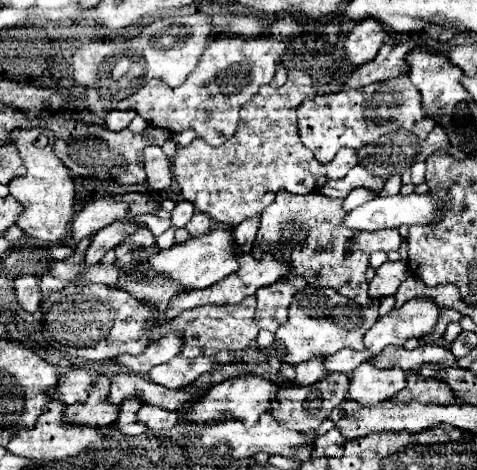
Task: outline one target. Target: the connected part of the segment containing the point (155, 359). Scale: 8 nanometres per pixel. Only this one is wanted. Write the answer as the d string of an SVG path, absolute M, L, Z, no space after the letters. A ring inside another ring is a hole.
M166 334L162 336L158 342L152 342L142 354L138 356L130 356L130 354L122 354L116 358L116 364L124 370L134 370L134 372L150 372L154 366L164 364L168 360L172 360L174 356L178 356L182 352L184 346L184 338L180 334Z

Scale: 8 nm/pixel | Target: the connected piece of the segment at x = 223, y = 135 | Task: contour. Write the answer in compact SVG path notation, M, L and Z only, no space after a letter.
M224 36L224 38L214 38L210 42L210 46L206 48L200 66L188 76L188 80L178 86L178 88L170 88L166 82L162 80L150 80L146 86L142 86L140 90L136 90L132 96L120 100L120 102L112 102L110 110L136 110L148 124L158 126L158 128L166 128L172 132L182 132L192 128L198 138L202 138L204 142L208 142L210 146L220 146L224 144L238 126L238 110L242 108L242 104L246 104L260 88L260 84L270 84L274 78L274 70L278 60L288 52L290 48L290 40L266 40L268 36L260 36L260 40L240 40L240 36Z

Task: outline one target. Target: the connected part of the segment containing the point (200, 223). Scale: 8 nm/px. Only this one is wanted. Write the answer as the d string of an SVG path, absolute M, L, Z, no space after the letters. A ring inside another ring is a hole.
M196 212L192 220L186 224L186 230L190 232L192 238L196 238L196 236L204 236L204 232L210 232L212 226L214 222L210 216L204 216L204 212Z

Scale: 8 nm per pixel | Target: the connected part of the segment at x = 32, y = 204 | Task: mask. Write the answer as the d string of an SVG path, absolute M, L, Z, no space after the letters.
M16 132L12 134L12 138L28 170L24 178L16 178L8 184L10 194L24 206L24 212L20 214L16 224L32 238L50 244L64 244L70 234L70 222L74 218L74 204L76 204L76 190L72 176L68 168L64 168L64 164L58 160L58 156L52 152L52 142L48 142L46 146L28 144Z

